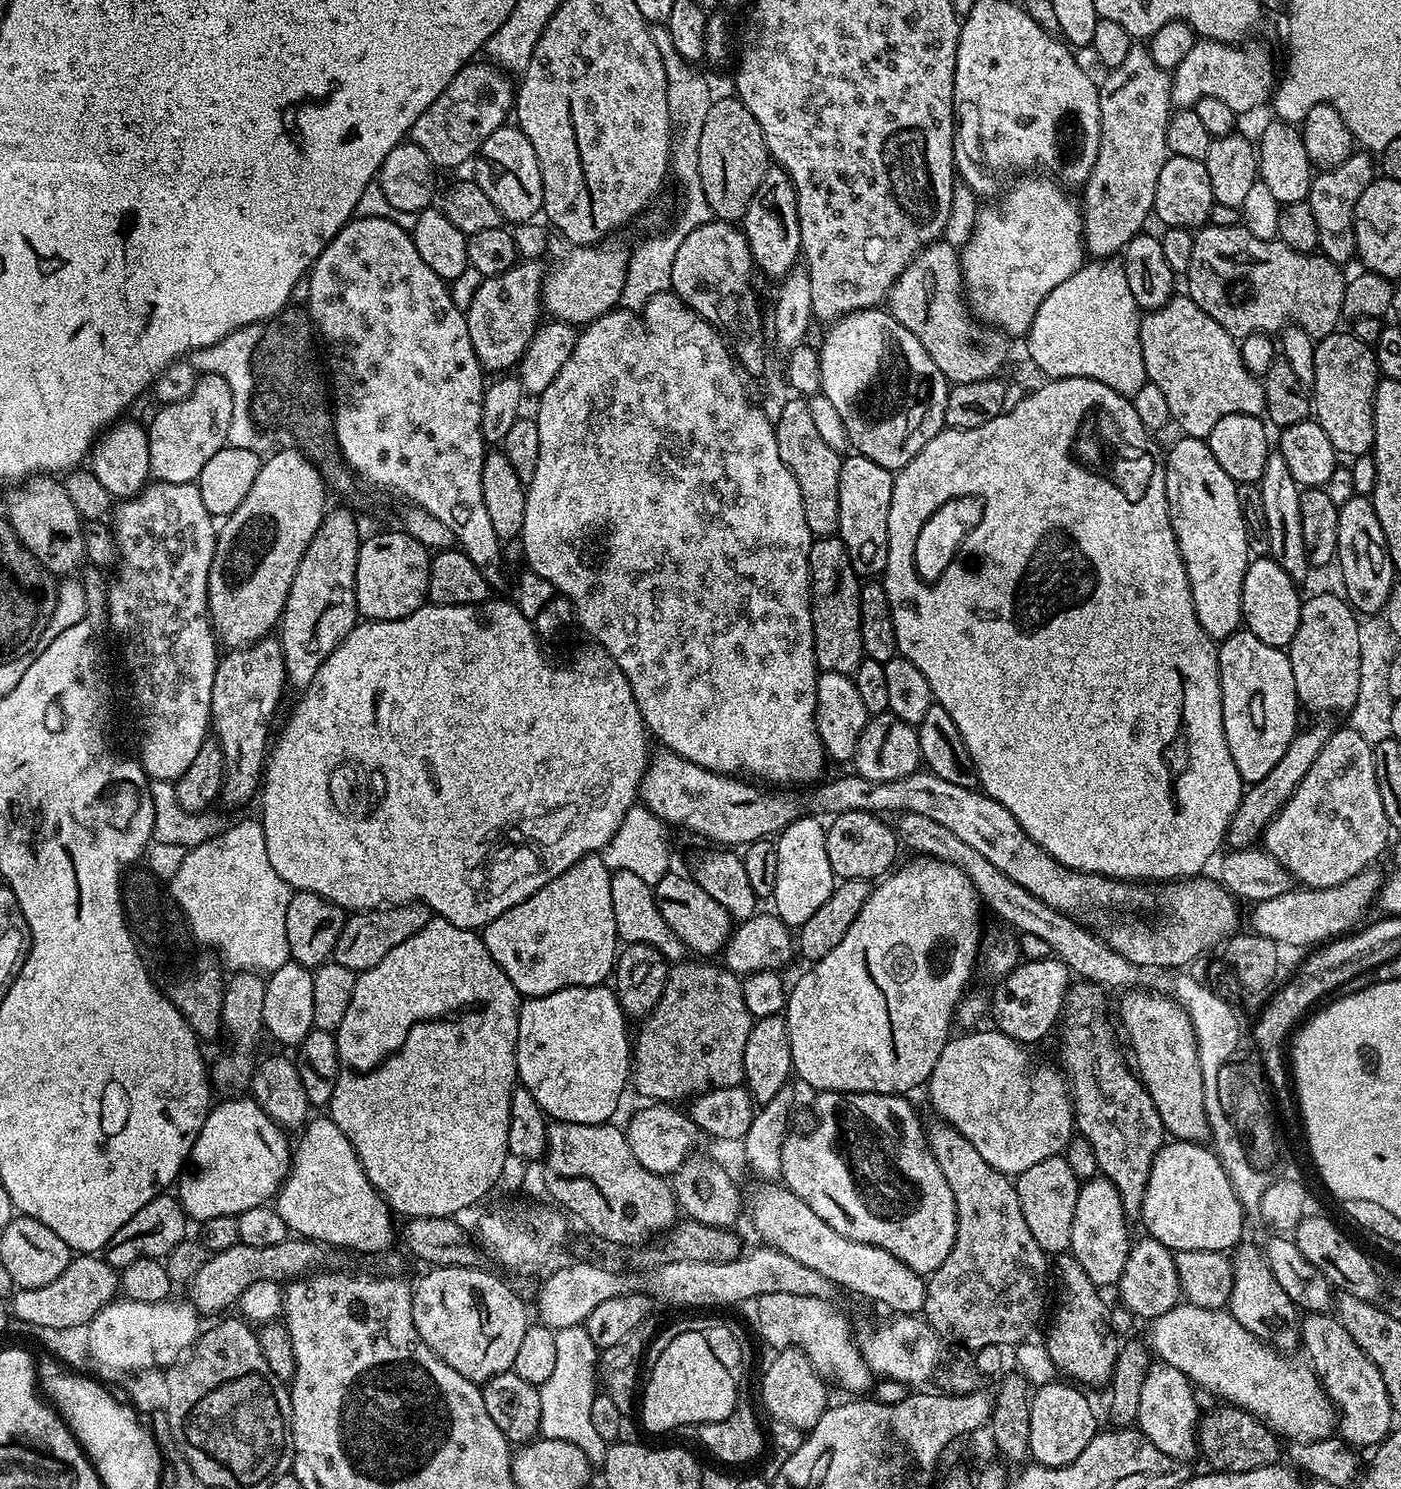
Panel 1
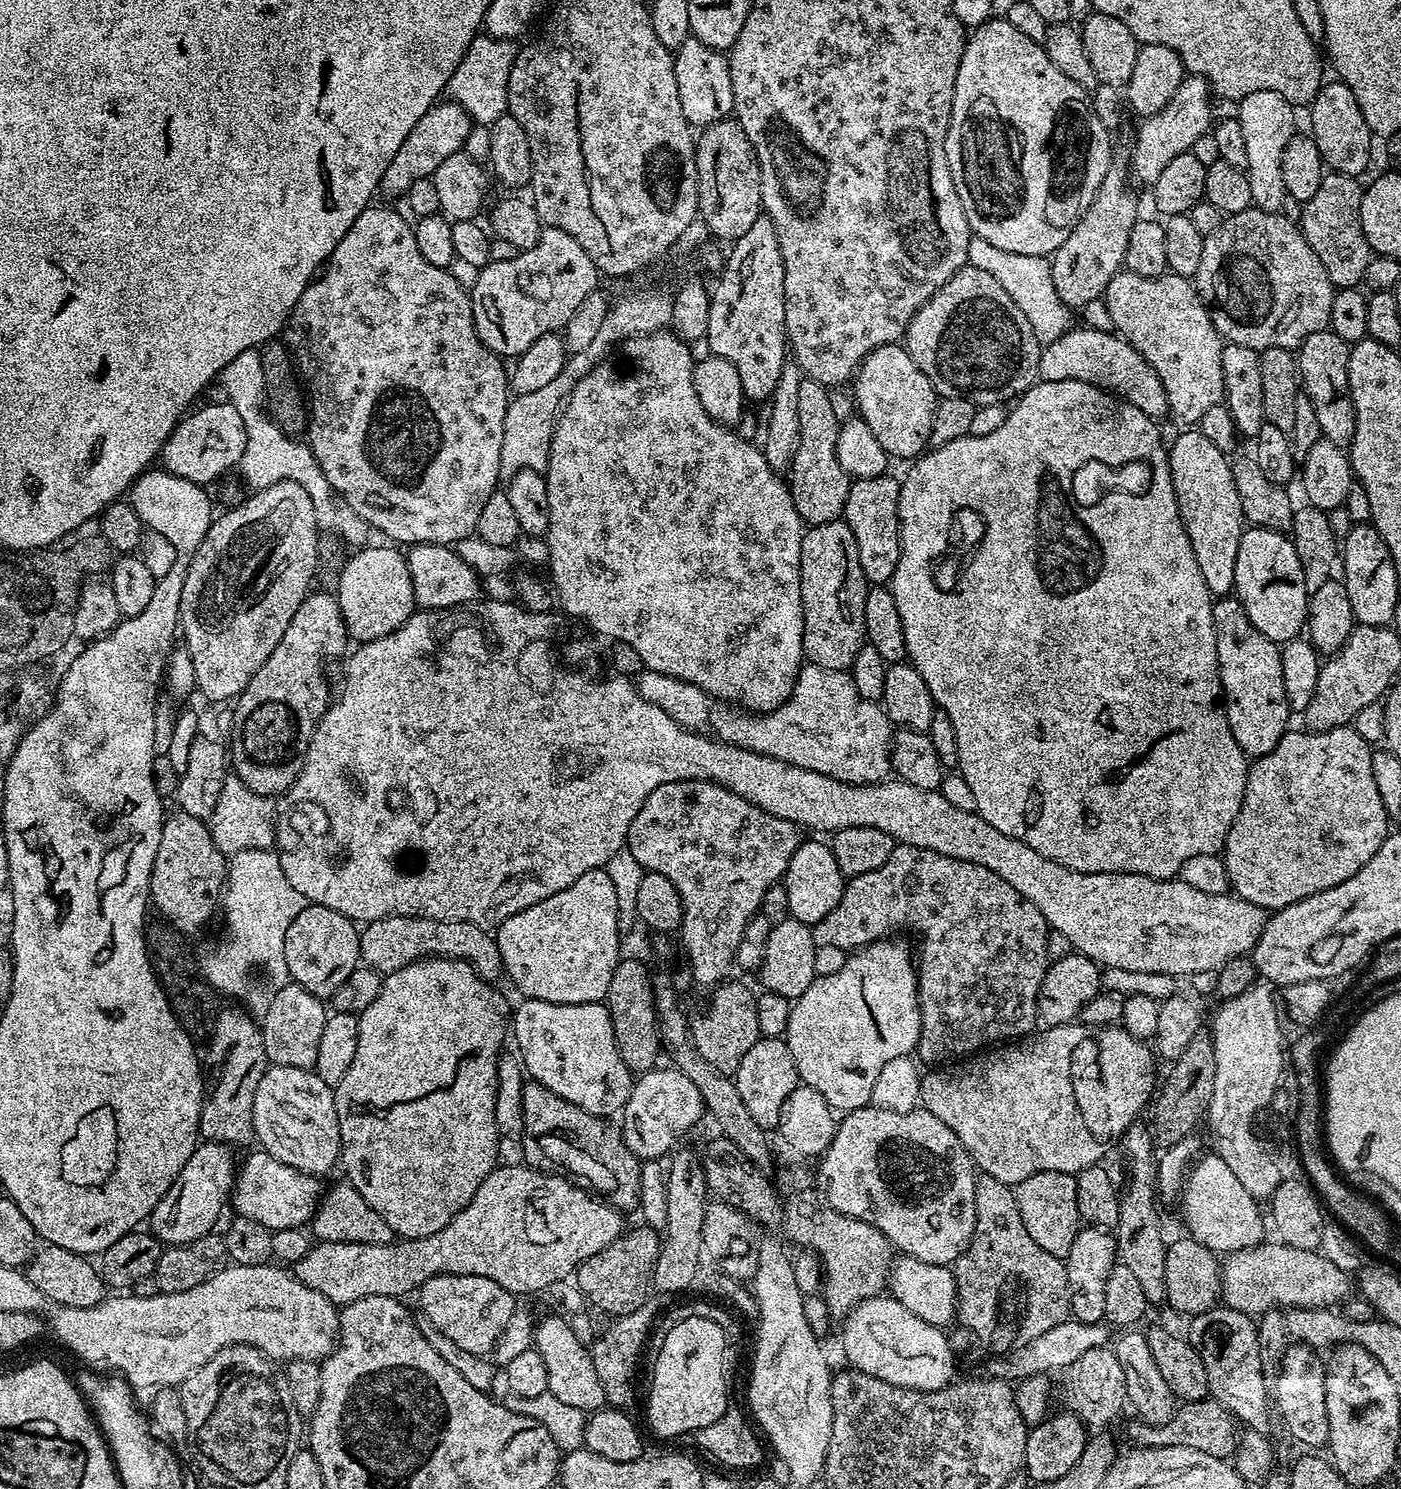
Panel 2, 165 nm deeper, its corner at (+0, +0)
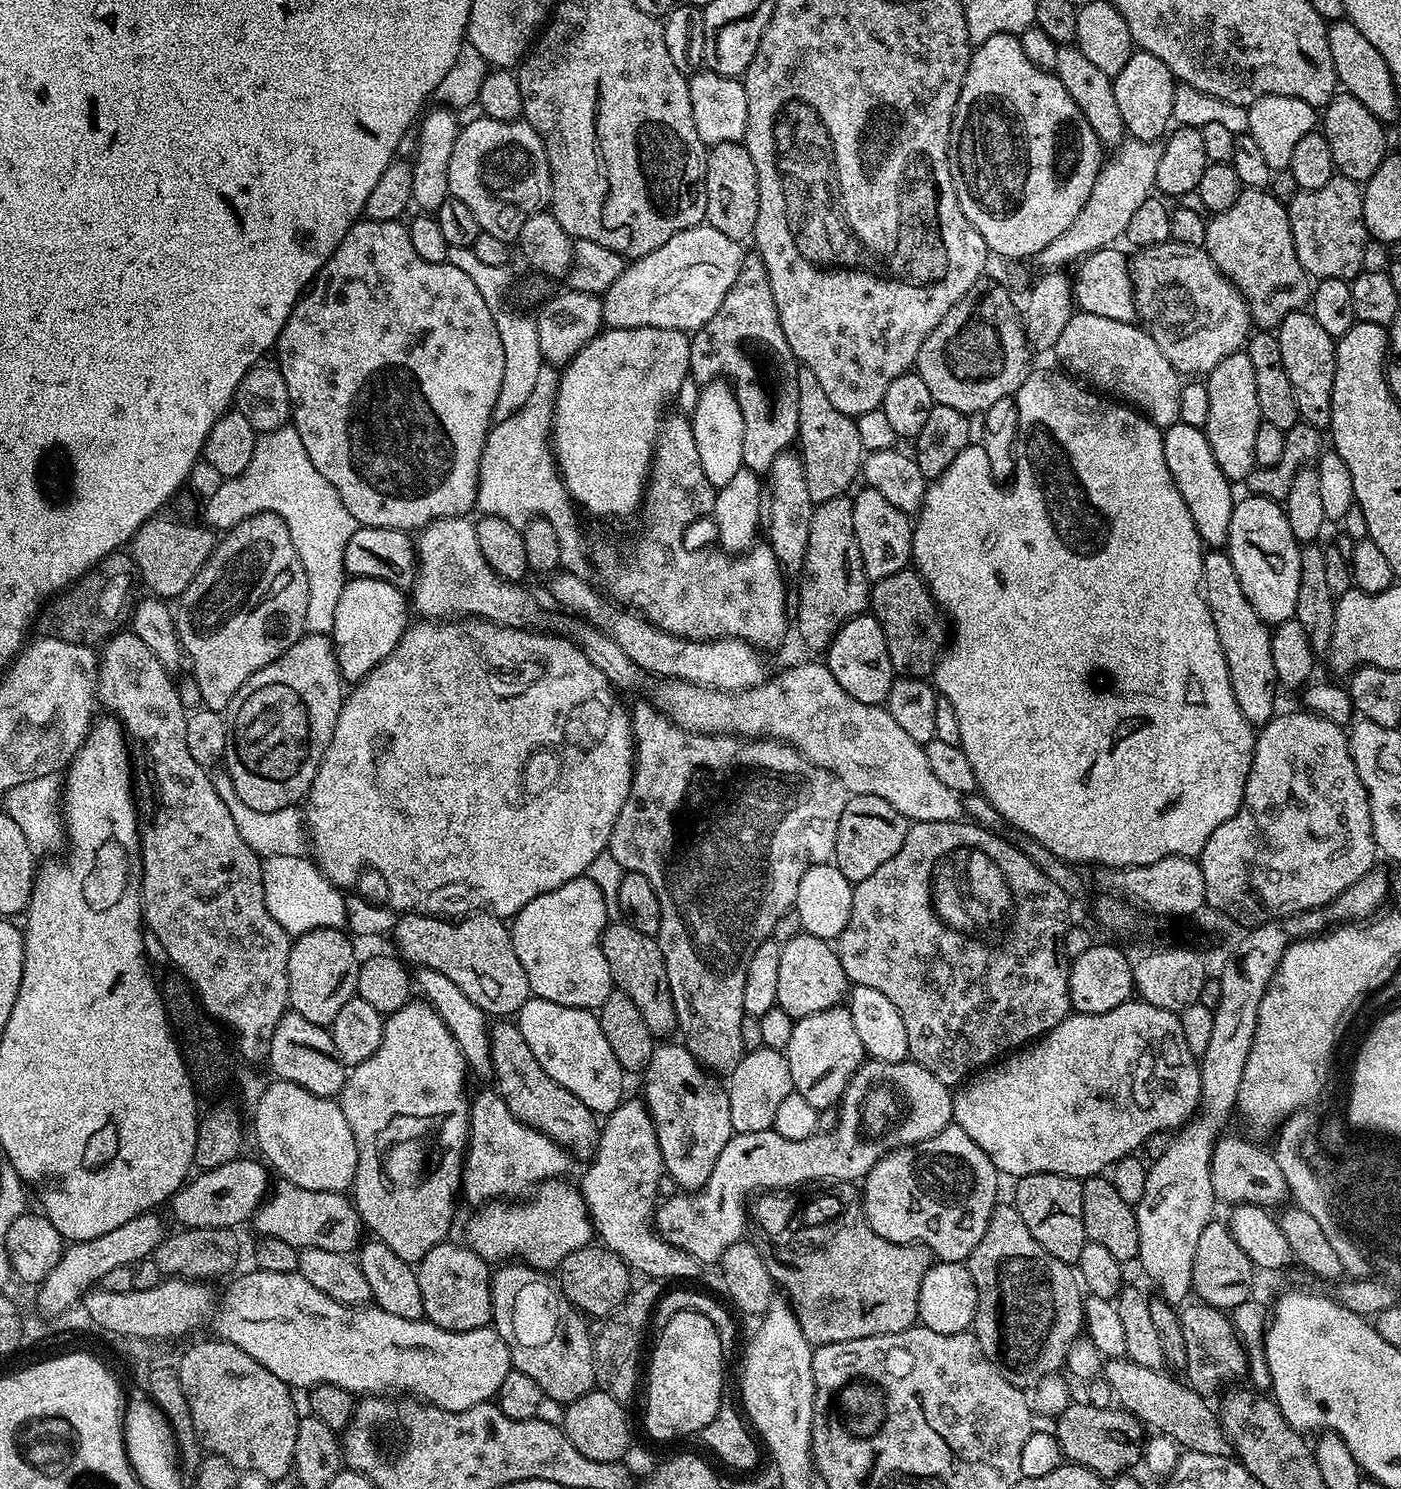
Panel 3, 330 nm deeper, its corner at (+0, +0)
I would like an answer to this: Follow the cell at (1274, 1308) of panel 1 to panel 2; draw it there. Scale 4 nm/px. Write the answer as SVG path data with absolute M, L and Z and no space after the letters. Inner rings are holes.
M1293 1343L1285 1350L1277 1380L1270 1387L1270 1396L1285 1433L1289 1437L1292 1435L1298 1443L1305 1444L1308 1450L1323 1449L1330 1434L1330 1418L1326 1418L1325 1361L1319 1355L1321 1353L1315 1347Z

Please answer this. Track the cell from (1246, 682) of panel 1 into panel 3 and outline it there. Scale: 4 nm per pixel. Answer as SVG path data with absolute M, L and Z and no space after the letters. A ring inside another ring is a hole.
M1205 551L1202 591L1204 601L1207 602L1214 618L1214 630L1218 630L1218 642L1222 646L1222 654L1230 670L1230 682L1234 690L1234 698L1238 702L1238 710L1242 710L1242 714L1252 725L1263 726L1277 711L1278 681L1271 653L1272 633L1269 625L1265 624L1264 619L1256 613L1254 606L1250 606L1250 598L1246 598L1242 590L1242 582L1238 582L1234 562L1227 551Z

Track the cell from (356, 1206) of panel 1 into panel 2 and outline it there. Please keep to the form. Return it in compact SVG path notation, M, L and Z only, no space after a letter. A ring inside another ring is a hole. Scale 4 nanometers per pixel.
M255 1150L245 1158L236 1172L236 1183L232 1185L230 1208L242 1218L254 1219L272 1232L287 1228L303 1229L311 1221L320 1204L321 1177L311 1172L299 1172L286 1162L278 1162L269 1152Z

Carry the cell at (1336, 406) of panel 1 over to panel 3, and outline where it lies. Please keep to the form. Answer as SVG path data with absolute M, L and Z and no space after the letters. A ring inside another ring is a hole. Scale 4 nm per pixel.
M1308 310L1286 314L1275 333L1278 347L1282 349L1282 366L1286 366L1290 390L1294 390L1294 402L1298 406L1301 421L1321 430L1331 429L1336 340L1326 334L1318 318L1314 318Z

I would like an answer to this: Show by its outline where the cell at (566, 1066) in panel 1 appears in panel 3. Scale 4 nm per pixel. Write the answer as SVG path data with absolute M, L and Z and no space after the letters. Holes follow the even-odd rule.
M530 998L520 1007L518 1023L522 1038L534 1050L538 1066L558 1086L570 1090L586 1107L597 1114L613 1112L625 1099L624 1079L626 1073L618 1066L606 1034L602 1034L599 1019L587 1008L558 1006L558 1002L546 1002Z

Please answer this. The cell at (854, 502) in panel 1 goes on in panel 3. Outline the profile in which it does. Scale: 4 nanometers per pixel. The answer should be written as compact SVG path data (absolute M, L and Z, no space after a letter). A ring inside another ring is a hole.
M867 486L861 487L860 493L855 493L852 501L854 510L854 538L858 542L858 550L862 554L862 566L869 581L875 582L882 578L890 578L890 574L898 574L902 569L909 567L912 559L912 530L913 521L909 513L898 510L887 498L882 498L878 490Z

